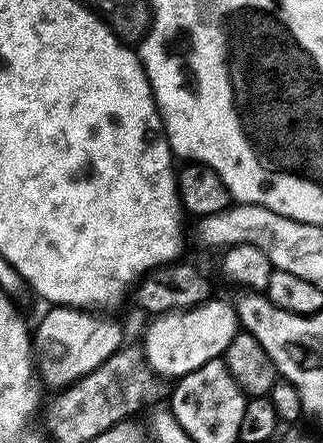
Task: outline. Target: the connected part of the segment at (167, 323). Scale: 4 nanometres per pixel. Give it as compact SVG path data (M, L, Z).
M212 297L200 307L191 307L188 311L169 311L165 315L156 315L150 322L141 342L143 356L156 375L168 380L171 378L171 381L222 357L225 349L229 349L229 341L233 341L233 337L241 330L238 310L218 297Z

